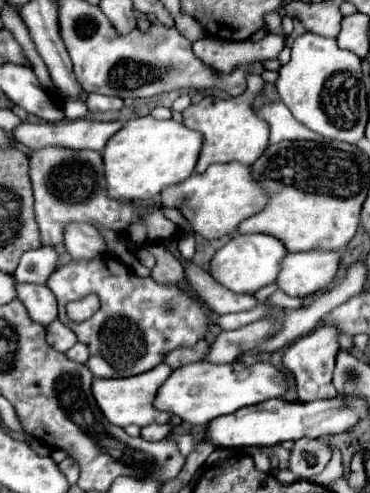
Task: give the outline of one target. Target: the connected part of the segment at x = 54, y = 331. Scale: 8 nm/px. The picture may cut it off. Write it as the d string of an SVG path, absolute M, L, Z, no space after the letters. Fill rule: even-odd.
M58 319L52 321L52 325L46 325L46 341L48 345L52 345L58 351L68 351L78 339L72 333L72 329L68 329L64 323L60 323Z

